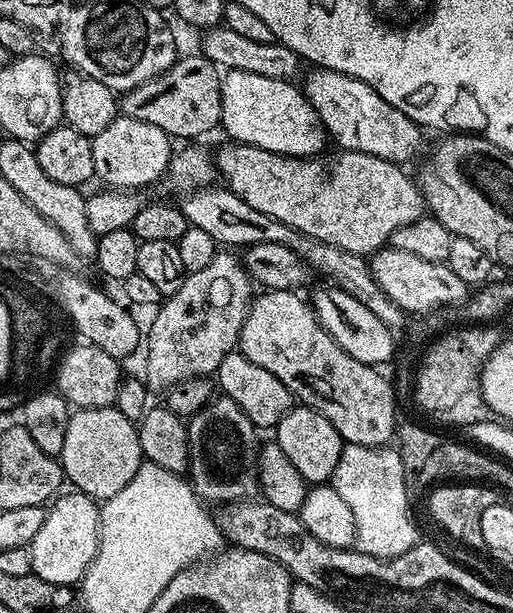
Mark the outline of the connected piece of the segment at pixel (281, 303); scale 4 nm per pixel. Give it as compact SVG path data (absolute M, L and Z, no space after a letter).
M270 289L261 294L248 306L248 314L240 332L239 352L244 353L250 363L266 367L270 375L282 379L282 383L301 406L318 411L323 417L330 419L330 423L334 423L334 431L338 431L345 443L366 447L387 446L397 436L398 420L396 421L396 393L392 390L391 383L380 374L383 372L366 363L358 363L354 355L346 355L346 351L342 351L338 343L334 343L334 339L317 319L311 304L305 298L304 301L300 298L299 292Z

